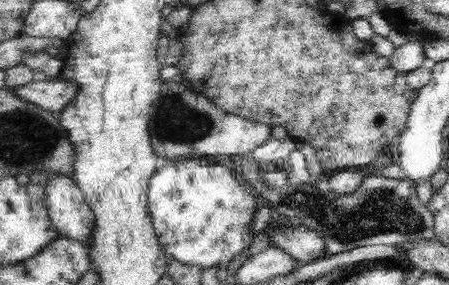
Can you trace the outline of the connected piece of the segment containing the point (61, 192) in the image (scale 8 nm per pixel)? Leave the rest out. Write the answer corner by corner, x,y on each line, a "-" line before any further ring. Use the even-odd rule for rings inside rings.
51,174
49,183
43,186
43,188
46,210
49,212
49,219
55,231
61,236
80,241
84,245
87,245
90,239
90,233
94,227
94,215
86,203
82,191
78,189
74,180
69,176

